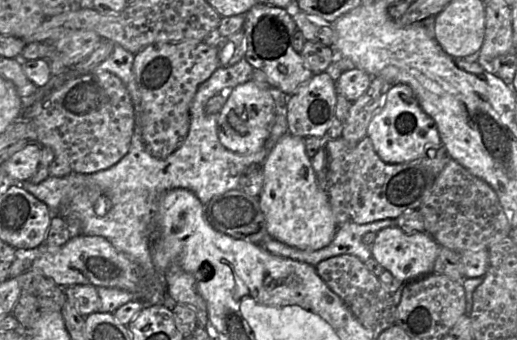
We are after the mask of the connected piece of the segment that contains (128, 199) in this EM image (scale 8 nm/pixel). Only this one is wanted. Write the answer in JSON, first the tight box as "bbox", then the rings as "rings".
{"bbox":[19,44,288,313],"rings":[[[115,44],[112,54],[90,73],[109,72],[117,76],[124,83],[132,100],[135,112],[135,126],[128,153],[116,164],[108,169],[95,173],[84,174],[71,172],[63,177],[50,176],[43,182],[34,184],[29,180],[19,184],[26,191],[44,202],[55,215],[66,218],[70,212],[70,203],[74,196],[82,191],[90,192],[90,197],[102,199],[106,202],[108,210],[104,216],[95,214],[80,222],[81,233],[88,236],[101,236],[107,239],[116,249],[132,258],[142,272],[143,289],[141,294],[129,291],[97,287],[100,299],[99,312],[113,313],[121,305],[134,300],[145,299],[149,303],[162,303],[169,306],[171,300],[166,293],[166,285],[152,261],[152,233],[155,231],[155,214],[161,197],[168,191],[178,188],[193,192],[204,204],[213,197],[224,194],[230,190],[240,188],[240,177],[243,171],[251,164],[263,165],[265,159],[277,144],[279,139],[288,133],[286,109],[278,112],[271,134],[264,147],[256,153],[241,155],[226,149],[218,137],[218,114],[208,114],[206,105],[214,96],[221,94],[223,89],[230,90],[238,85],[252,80],[254,68],[245,60],[226,67],[219,67],[203,82],[190,106],[191,124],[189,133],[182,145],[166,158],[156,158],[145,147],[141,135],[138,114],[141,113],[141,94],[138,90],[133,73],[133,53],[127,51],[122,45]]]}

